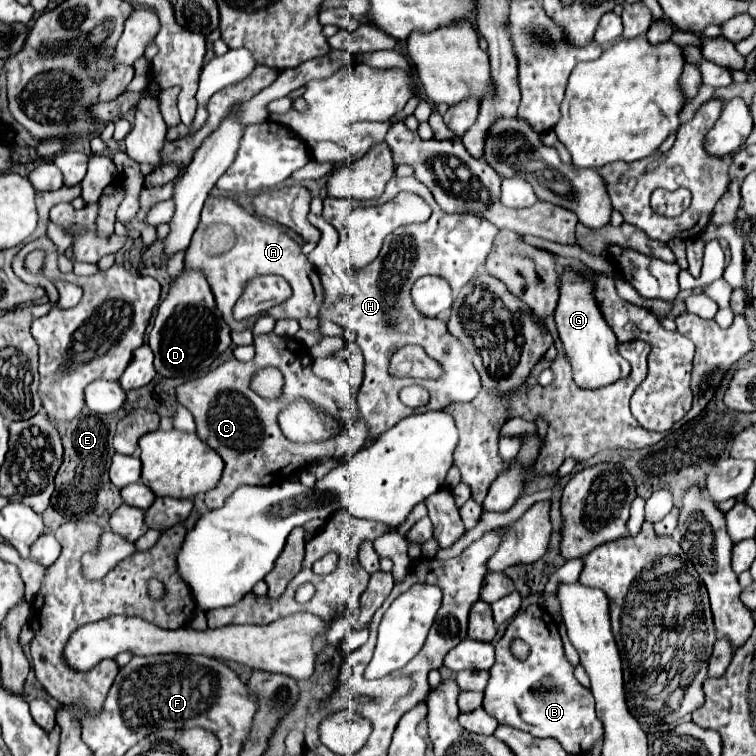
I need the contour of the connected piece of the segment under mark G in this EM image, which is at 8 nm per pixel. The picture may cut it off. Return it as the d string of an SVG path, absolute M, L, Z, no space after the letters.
M571 270L563 272L561 284L559 284L559 304L555 308L555 324L557 324L559 338L563 342L565 356L569 358L573 368L573 380L579 388L595 390L629 376L631 372L629 362L623 360L623 356L617 352L619 342L613 330L603 320L603 314L593 296L591 280L585 280L583 276Z

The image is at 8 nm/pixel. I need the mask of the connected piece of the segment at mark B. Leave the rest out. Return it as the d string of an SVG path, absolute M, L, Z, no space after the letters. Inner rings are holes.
M539 604L527 606L507 626L503 638L495 644L495 652L497 660L489 670L483 708L497 718L499 724L509 724L537 738L553 736L571 754L591 750L603 734L603 724L595 716L593 694L573 676L573 666L563 654L559 628L551 614ZM515 638L521 638L529 646L529 656L523 662L511 654L511 642Z

